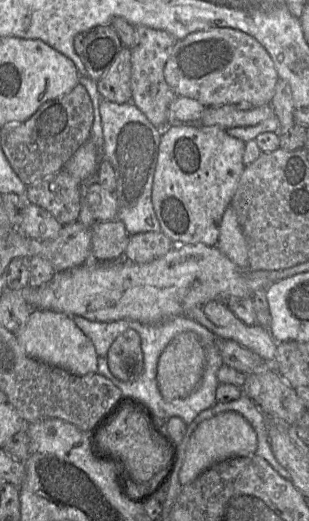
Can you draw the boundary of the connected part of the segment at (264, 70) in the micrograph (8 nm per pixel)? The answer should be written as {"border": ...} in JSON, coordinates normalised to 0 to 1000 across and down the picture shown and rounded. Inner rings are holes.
{"border":[[[696,54],[605,67],[563,88],[531,150],[573,186],[638,192],[660,205],[874,200],[900,138],[858,92],[809,67],[751,54]]]}

